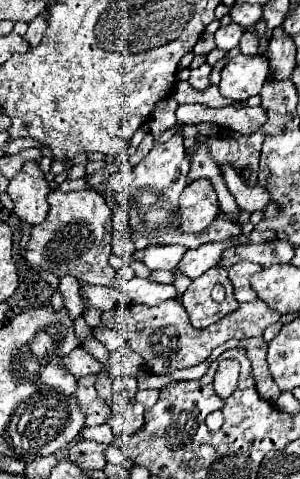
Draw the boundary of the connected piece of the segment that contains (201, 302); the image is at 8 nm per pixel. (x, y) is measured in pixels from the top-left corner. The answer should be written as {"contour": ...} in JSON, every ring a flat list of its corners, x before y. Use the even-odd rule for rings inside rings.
{"contour":[[212,266,208,272,192,280,192,284,188,286,180,302,186,308,194,328,206,328,210,324,216,324,220,318,224,318,232,310,238,310,240,306,238,300,234,298,232,282,228,280,228,272,218,266],[216,284,222,284,226,288,226,298,222,304,214,302,210,296]]}

